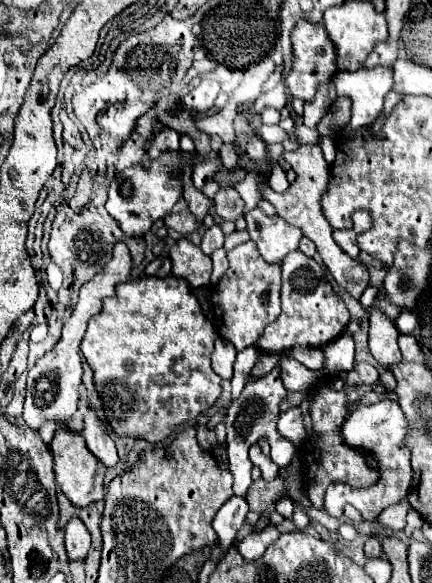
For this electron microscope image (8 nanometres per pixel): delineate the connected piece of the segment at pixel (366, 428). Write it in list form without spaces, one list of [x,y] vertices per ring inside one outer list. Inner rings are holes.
[[[382,399],[376,405],[356,407],[346,417],[340,433],[342,433],[342,439],[348,447],[354,447],[354,449],[360,447],[366,453],[370,453],[370,457],[376,461],[376,467],[378,467],[378,481],[370,487],[364,487],[364,489],[354,489],[348,483],[332,483],[326,489],[324,511],[332,517],[342,517],[344,507],[354,505],[362,513],[364,521],[372,523],[384,507],[400,503],[402,499],[406,499],[406,495],[410,491],[412,467],[410,467],[410,451],[408,451],[406,441],[404,441],[406,433],[408,433],[408,423],[404,419],[404,413],[396,405],[396,401]]]

